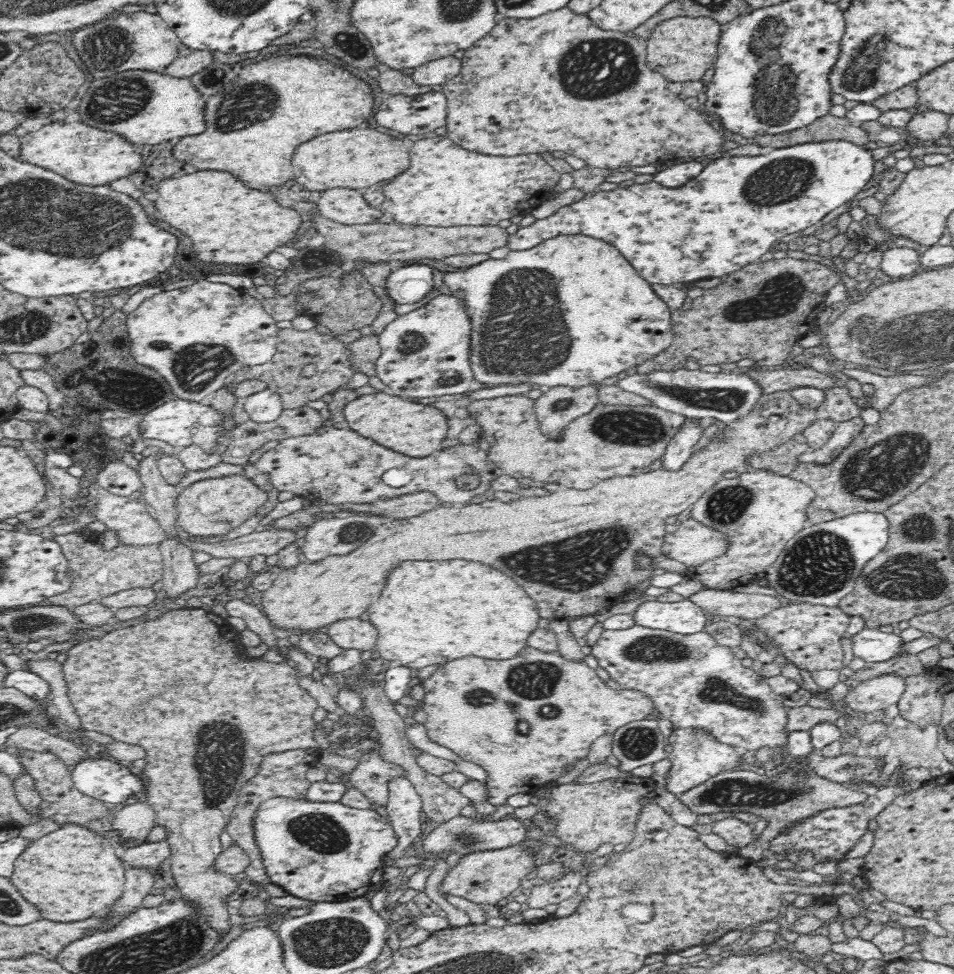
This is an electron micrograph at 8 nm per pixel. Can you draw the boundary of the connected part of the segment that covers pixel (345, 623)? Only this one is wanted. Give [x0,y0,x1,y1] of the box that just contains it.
[328,619,378,650]

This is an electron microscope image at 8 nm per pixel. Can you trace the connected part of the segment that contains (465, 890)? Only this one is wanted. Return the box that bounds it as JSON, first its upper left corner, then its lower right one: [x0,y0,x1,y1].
[440,843,537,904]

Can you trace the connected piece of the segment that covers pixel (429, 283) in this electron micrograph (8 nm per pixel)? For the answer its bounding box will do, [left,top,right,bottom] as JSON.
[384,263,434,304]

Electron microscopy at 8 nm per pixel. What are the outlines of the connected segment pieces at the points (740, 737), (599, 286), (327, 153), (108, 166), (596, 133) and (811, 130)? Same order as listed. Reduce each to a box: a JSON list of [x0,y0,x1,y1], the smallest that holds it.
[[591,624,793,767],[443,235,673,391],[292,128,409,192],[19,120,142,185],[440,6,725,169],[755,114,872,148]]

